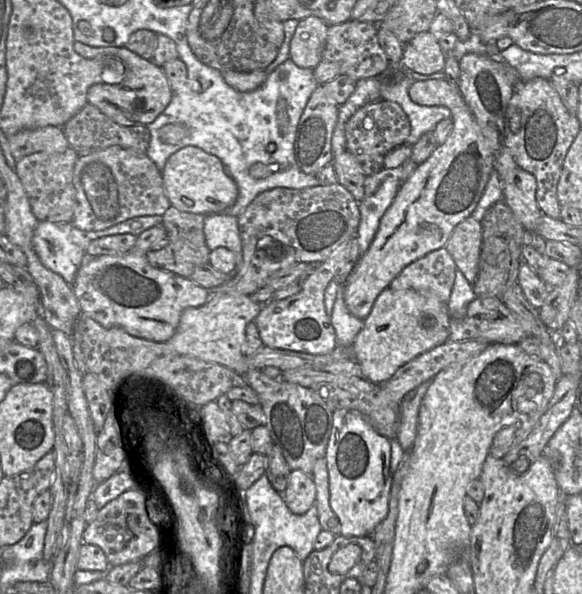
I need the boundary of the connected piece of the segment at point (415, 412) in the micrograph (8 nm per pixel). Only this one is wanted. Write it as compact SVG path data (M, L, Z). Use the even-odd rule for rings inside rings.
M427 380L420 384L416 388L414 398L408 403L401 403L400 424L396 440L404 451L411 448L416 438L420 404L430 383L431 380Z

